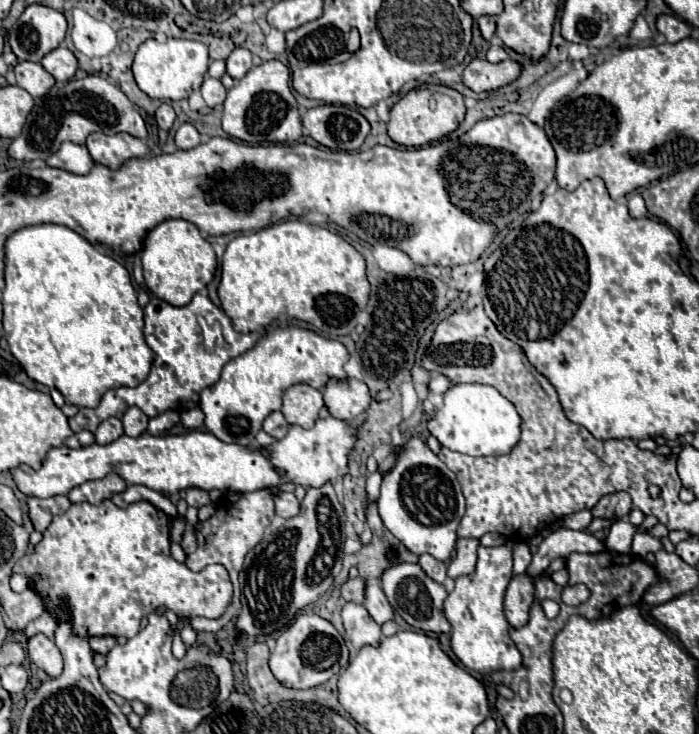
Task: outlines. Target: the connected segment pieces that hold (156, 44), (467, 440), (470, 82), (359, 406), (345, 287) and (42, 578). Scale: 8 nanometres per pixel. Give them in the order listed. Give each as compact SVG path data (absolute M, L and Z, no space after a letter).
M146 39L132 63L132 73L138 83L138 87L150 97L158 101L180 101L190 97L192 91L196 91L208 71L208 47L200 41L190 41L190 39L166 39L166 41L156 41L156 39Z
M460 383L452 385L444 393L444 403L428 419L428 431L440 441L440 445L466 453L466 455L502 455L508 453L520 437L520 417L508 399L504 399L494 387Z
M472 59L472 63L464 69L464 83L476 91L496 91L512 81L516 81L522 73L522 65L518 61L506 59L502 63L490 63L484 59Z
M330 379L322 389L324 403L332 417L340 421L352 421L362 415L370 405L370 393L366 383L358 379Z
M282 221L234 237L222 255L220 269L218 297L222 311L230 317L234 329L242 333L262 333L280 315L288 315L316 327L324 335L350 335L356 327L356 315L366 307L370 295L364 257L336 233L302 221Z
M110 499L100 505L78 503L62 515L56 515L44 531L42 541L32 553L24 555L14 573L30 579L30 589L44 601L46 611L56 621L72 623L72 633L78 637L132 637L140 631L140 619L158 607L174 611L178 617L208 617L218 619L232 603L232 581L224 565L206 565L202 571L192 571L170 555L170 527L172 517L156 509L148 501L138 501L126 509L116 507Z

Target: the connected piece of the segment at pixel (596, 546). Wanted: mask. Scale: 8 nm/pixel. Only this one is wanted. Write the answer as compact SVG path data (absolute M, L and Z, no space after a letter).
M560 527L552 531L544 541L538 545L538 553L528 567L528 575L540 575L552 559L568 557L570 553L600 553L604 551L604 543L598 543L596 537L584 531L572 531L568 527Z

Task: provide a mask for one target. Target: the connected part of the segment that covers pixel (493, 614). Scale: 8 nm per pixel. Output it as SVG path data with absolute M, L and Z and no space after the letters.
M506 541L500 547L478 549L476 571L456 579L456 589L444 601L444 613L452 625L452 651L456 657L478 673L496 669L514 671L522 663L522 655L508 635L508 621L504 617L504 591L512 579L512 549L514 541Z

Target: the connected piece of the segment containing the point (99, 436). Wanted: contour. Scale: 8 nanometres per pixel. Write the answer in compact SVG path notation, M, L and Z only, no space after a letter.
M112 417L112 419L106 419L98 425L98 431L96 431L96 443L98 445L108 445L112 441L116 441L118 437L124 435L124 429L122 429L122 421Z

